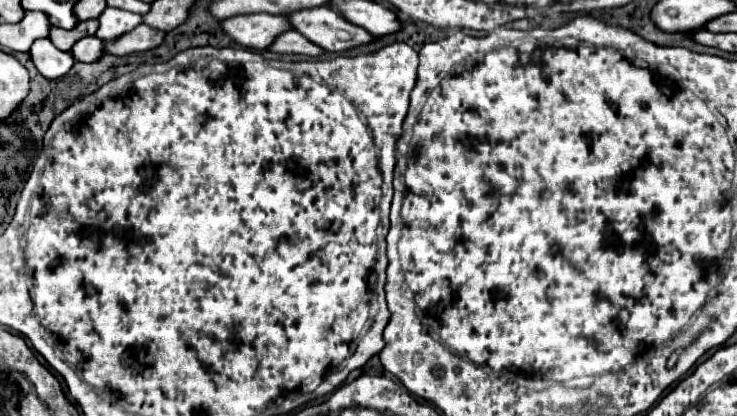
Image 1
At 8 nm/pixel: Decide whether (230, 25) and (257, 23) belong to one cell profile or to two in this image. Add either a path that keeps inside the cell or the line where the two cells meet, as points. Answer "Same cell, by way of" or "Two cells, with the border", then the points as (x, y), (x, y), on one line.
Same cell, by way of (244, 22)

